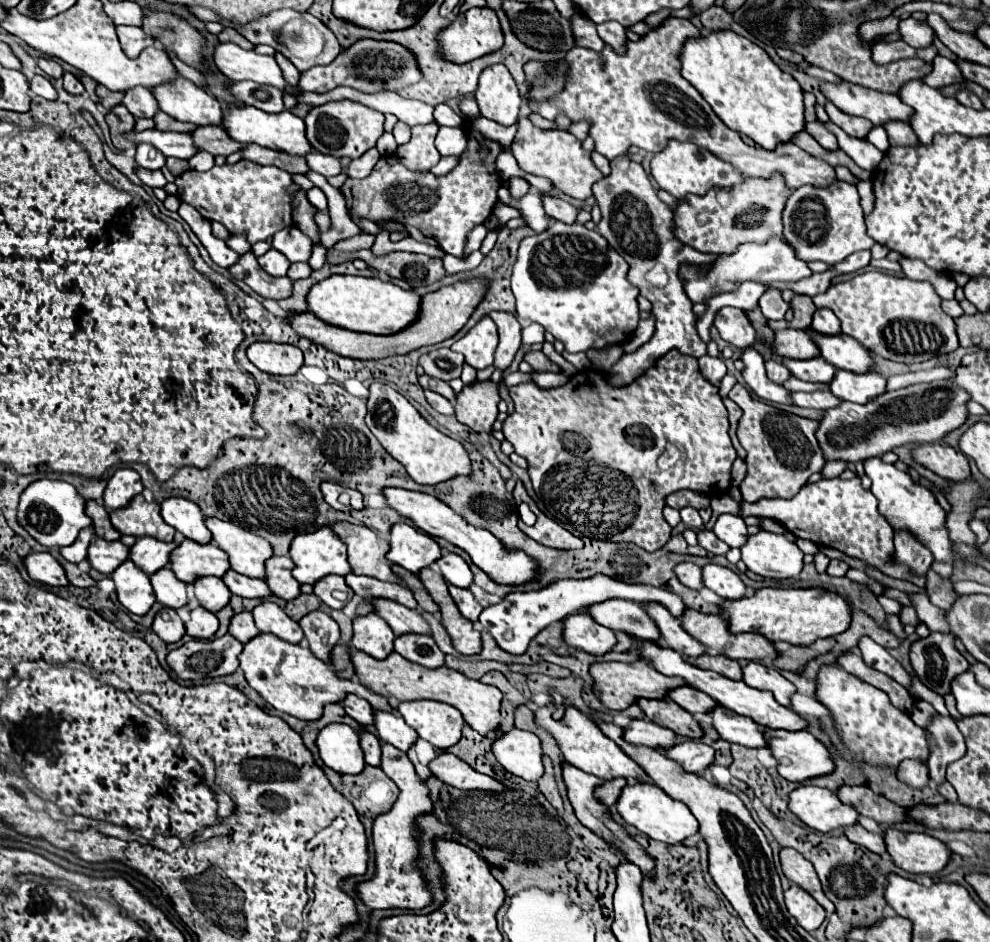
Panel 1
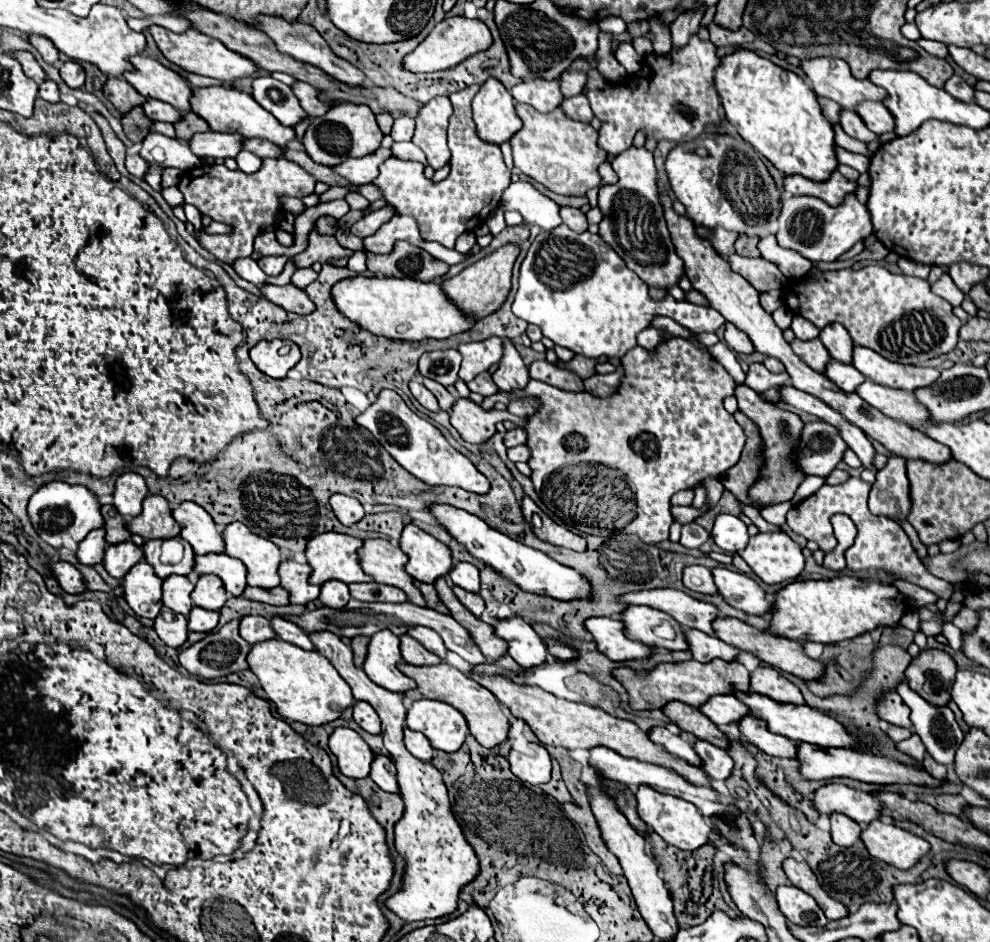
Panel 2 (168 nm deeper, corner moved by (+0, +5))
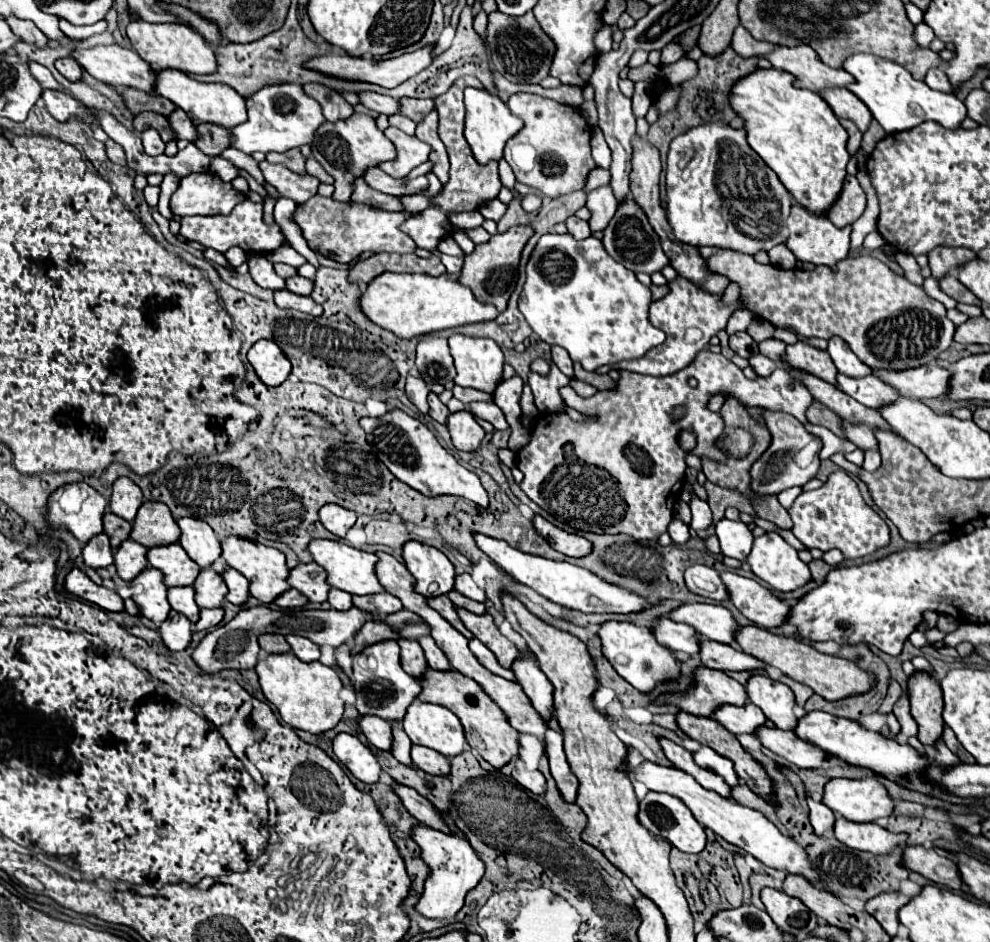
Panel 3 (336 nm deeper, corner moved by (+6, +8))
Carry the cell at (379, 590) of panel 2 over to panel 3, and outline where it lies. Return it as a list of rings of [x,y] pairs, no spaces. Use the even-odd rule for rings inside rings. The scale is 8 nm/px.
[[[384,591],[384,595],[362,595],[362,597],[354,595],[352,601],[354,601],[354,607],[362,609],[364,613],[372,613],[376,617],[376,621],[384,621],[386,615],[402,609],[400,599],[394,599],[394,595],[390,595],[386,591]]]

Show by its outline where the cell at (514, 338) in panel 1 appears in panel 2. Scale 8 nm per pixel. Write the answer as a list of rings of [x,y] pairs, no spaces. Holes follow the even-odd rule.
[[[504,338],[504,354],[498,362],[498,370],[492,374],[494,384],[502,390],[514,390],[516,386],[526,386],[530,376],[528,368],[522,362],[518,350],[514,348],[510,338]]]

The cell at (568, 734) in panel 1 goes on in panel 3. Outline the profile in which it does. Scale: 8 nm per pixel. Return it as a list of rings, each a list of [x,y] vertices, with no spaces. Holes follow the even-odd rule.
[[[642,763],[636,769],[630,769],[630,773],[632,773],[632,777],[636,781],[644,783],[650,791],[668,793],[668,795],[674,795],[680,801],[684,801],[686,807],[692,811],[692,815],[696,817],[696,821],[700,825],[704,825],[706,829],[712,829],[726,843],[736,845],[744,853],[748,853],[754,859],[762,861],[766,867],[784,871],[786,875],[802,875],[814,887],[824,889],[824,891],[830,891],[822,883],[820,875],[812,869],[812,863],[810,863],[806,851],[794,839],[782,835],[760,811],[754,811],[750,807],[744,807],[744,805],[740,805],[740,803],[736,803],[732,799],[722,799],[720,795],[714,795],[714,791],[702,789],[696,779],[692,779],[690,775],[686,775],[684,771],[676,771],[676,767],[662,767],[662,765],[656,765],[656,763]]]

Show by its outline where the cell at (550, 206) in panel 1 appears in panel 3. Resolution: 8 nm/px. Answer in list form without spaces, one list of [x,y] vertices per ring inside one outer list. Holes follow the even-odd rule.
[[[574,215],[566,221],[566,227],[568,227],[568,231],[570,231],[570,235],[572,235],[574,239],[586,239],[586,237],[592,235],[588,223],[582,221],[582,219],[578,219],[578,217],[574,217]]]

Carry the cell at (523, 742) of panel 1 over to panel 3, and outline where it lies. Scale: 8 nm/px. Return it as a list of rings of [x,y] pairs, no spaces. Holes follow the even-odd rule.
[[[516,759],[516,767],[512,771],[512,777],[520,787],[532,791],[534,795],[542,795],[544,793],[544,787],[546,787],[544,775],[540,771],[528,771],[520,759]]]

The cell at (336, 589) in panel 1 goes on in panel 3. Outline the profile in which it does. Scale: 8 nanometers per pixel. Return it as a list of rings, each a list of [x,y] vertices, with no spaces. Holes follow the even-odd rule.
[[[330,589],[328,603],[336,611],[348,611],[352,607],[352,595],[346,595],[344,591],[338,591],[338,589]]]

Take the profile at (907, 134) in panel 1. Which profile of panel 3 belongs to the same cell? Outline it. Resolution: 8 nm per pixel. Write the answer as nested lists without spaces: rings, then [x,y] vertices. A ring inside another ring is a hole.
[[[832,87],[832,89],[822,89],[820,97],[832,107],[832,111],[838,119],[854,121],[860,131],[868,129],[872,115],[868,113],[868,107],[854,93],[850,93],[848,89],[842,89],[842,87]]]

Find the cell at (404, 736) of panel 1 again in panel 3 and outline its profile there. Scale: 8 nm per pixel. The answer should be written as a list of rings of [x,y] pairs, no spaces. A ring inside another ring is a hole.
[[[412,747],[412,761],[418,769],[422,769],[428,775],[438,775],[438,777],[446,777],[450,775],[450,759],[438,755],[436,751],[428,749],[428,747]]]

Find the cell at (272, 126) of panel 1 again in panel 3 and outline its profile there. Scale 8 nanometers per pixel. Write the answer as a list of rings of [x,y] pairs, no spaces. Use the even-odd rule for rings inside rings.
[[[178,69],[156,71],[156,83],[152,95],[170,99],[174,105],[184,109],[190,115],[190,119],[194,119],[194,125],[216,123],[226,129],[232,129],[238,123],[246,121],[246,101],[232,87],[226,87],[222,83],[200,83],[190,79],[184,71]]]

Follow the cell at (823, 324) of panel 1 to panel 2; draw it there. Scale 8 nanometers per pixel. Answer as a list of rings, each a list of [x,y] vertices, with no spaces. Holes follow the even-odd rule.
[[[832,322],[820,330],[818,338],[822,340],[822,344],[826,346],[826,350],[834,360],[850,364],[854,342],[848,338],[848,332],[844,330],[844,326],[840,326],[838,322]]]

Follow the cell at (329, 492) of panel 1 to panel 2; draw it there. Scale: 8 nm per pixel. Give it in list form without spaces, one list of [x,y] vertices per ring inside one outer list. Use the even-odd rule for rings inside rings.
[[[332,494],[330,498],[330,506],[336,514],[336,518],[344,524],[344,526],[350,526],[354,522],[358,522],[362,516],[364,516],[364,508],[362,504],[352,498],[352,496],[344,496],[344,494]]]

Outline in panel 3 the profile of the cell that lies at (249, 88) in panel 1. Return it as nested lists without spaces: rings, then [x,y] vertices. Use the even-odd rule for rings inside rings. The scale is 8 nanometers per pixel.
[[[296,83],[266,87],[258,93],[254,93],[254,97],[250,97],[246,101],[246,109],[248,109],[248,119],[242,125],[232,129],[232,133],[234,133],[232,147],[240,149],[248,155],[254,151],[284,153],[292,147],[310,145],[314,141],[314,133],[326,121],[322,115],[320,103],[316,99],[308,97],[302,91],[302,87]]]

